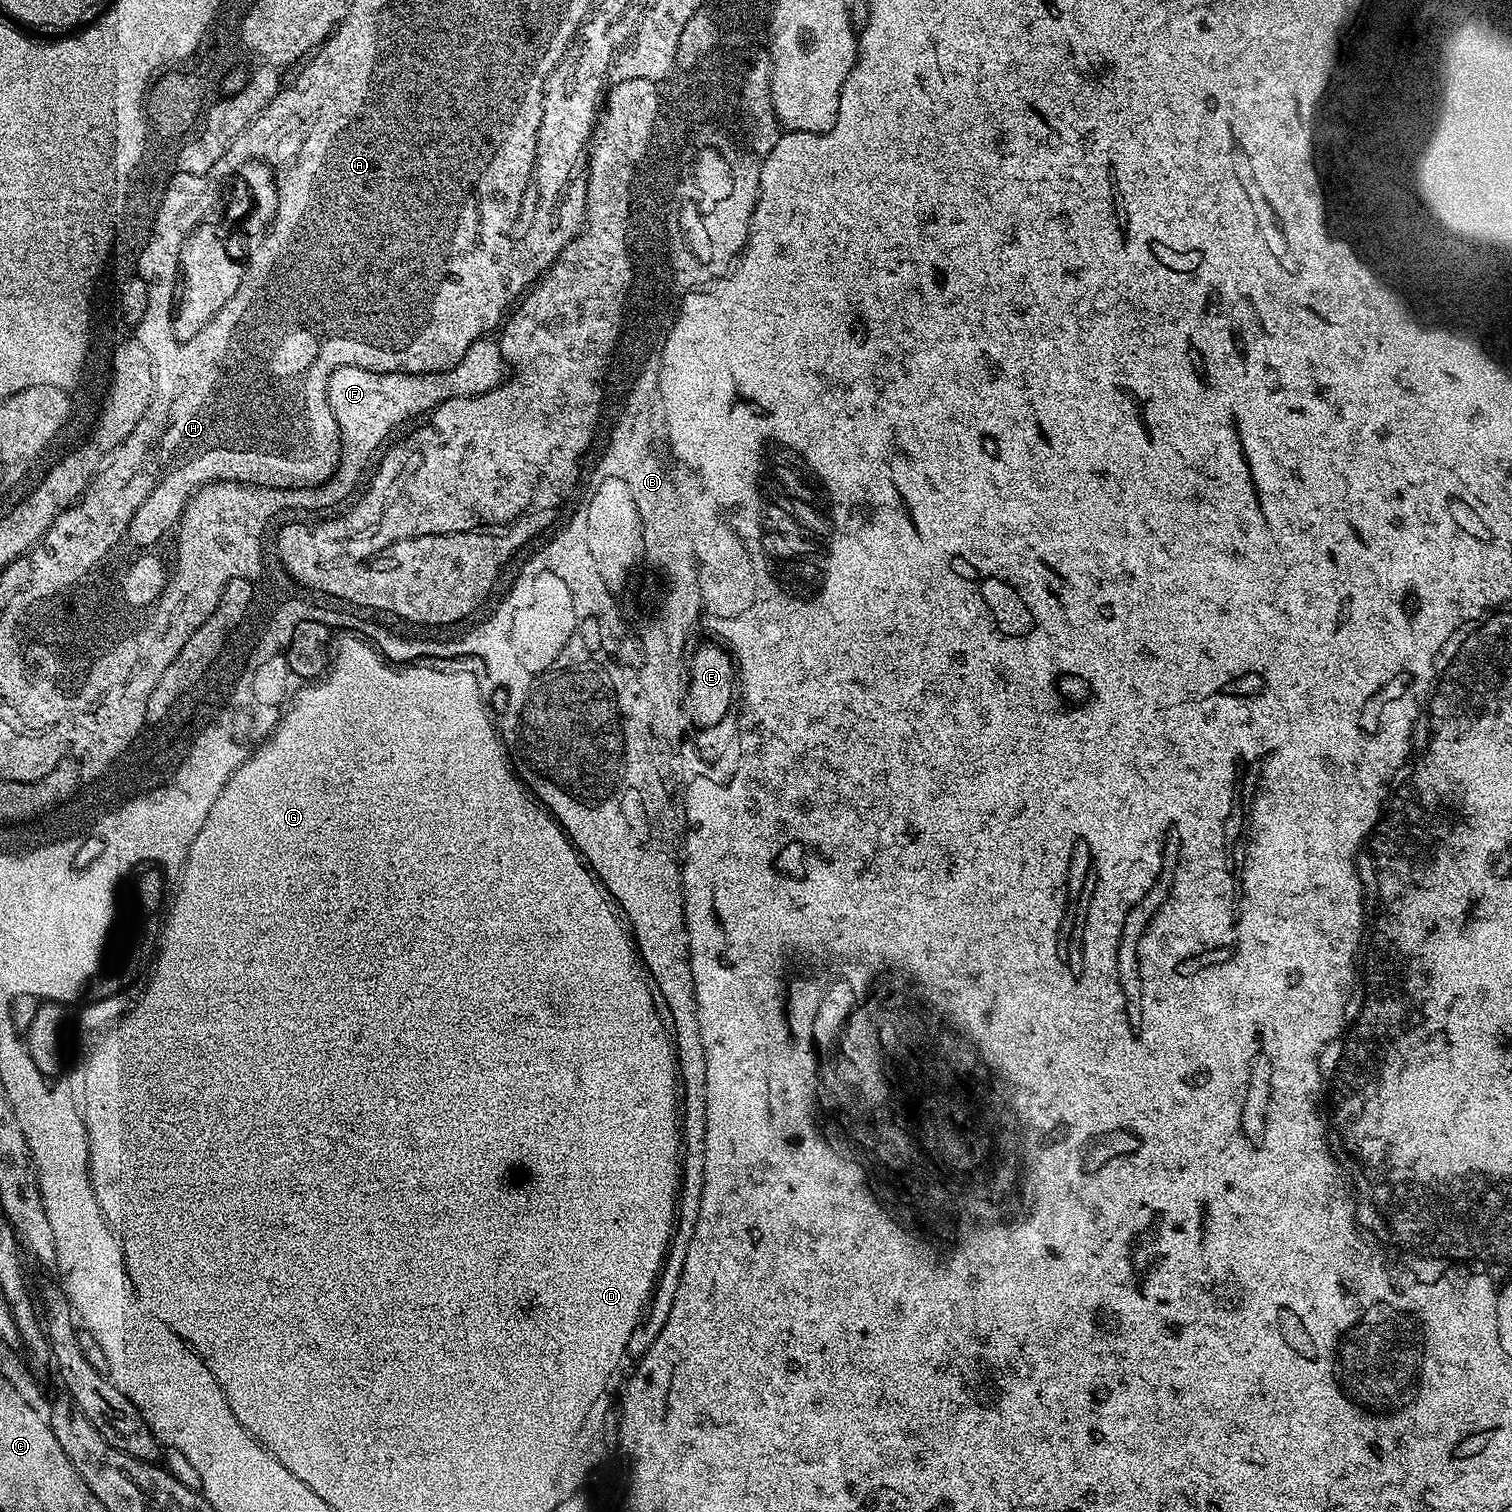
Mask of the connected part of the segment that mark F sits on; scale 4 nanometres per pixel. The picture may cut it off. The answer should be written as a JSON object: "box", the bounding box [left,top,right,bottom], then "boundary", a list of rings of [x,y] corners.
{"box":[328,369,424,478],"boundary":[[[357,369],[332,372],[332,383],[328,386],[328,398],[331,401],[336,427],[341,438],[343,455],[340,464],[333,472],[338,478],[340,472],[356,468],[372,448],[376,440],[388,432],[388,428],[424,428],[424,403],[418,402],[418,392],[404,392],[404,388],[418,388],[412,381],[412,374],[382,373],[369,374]]]}

